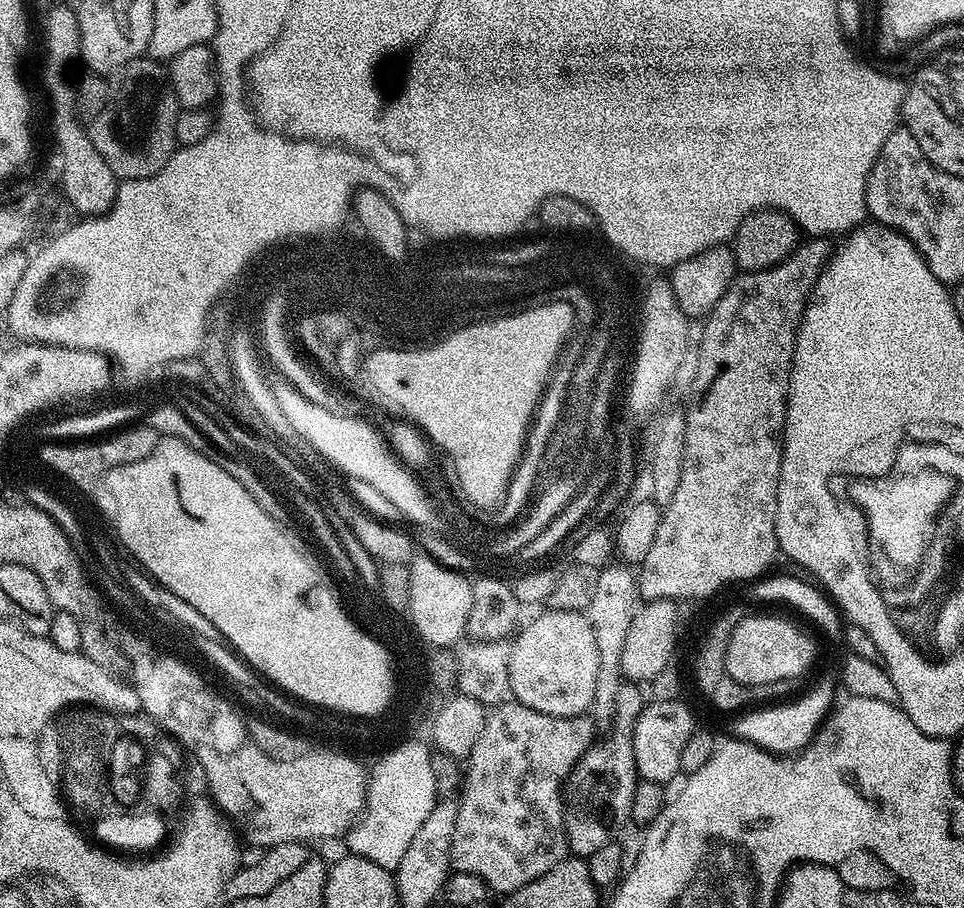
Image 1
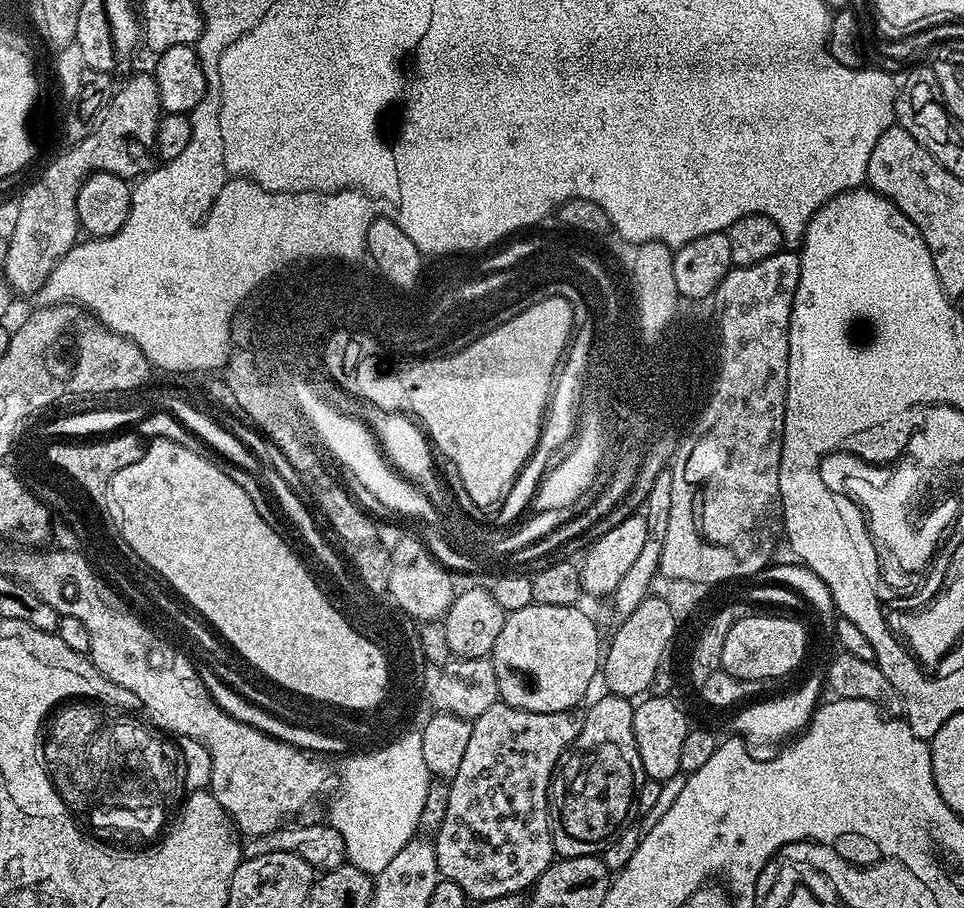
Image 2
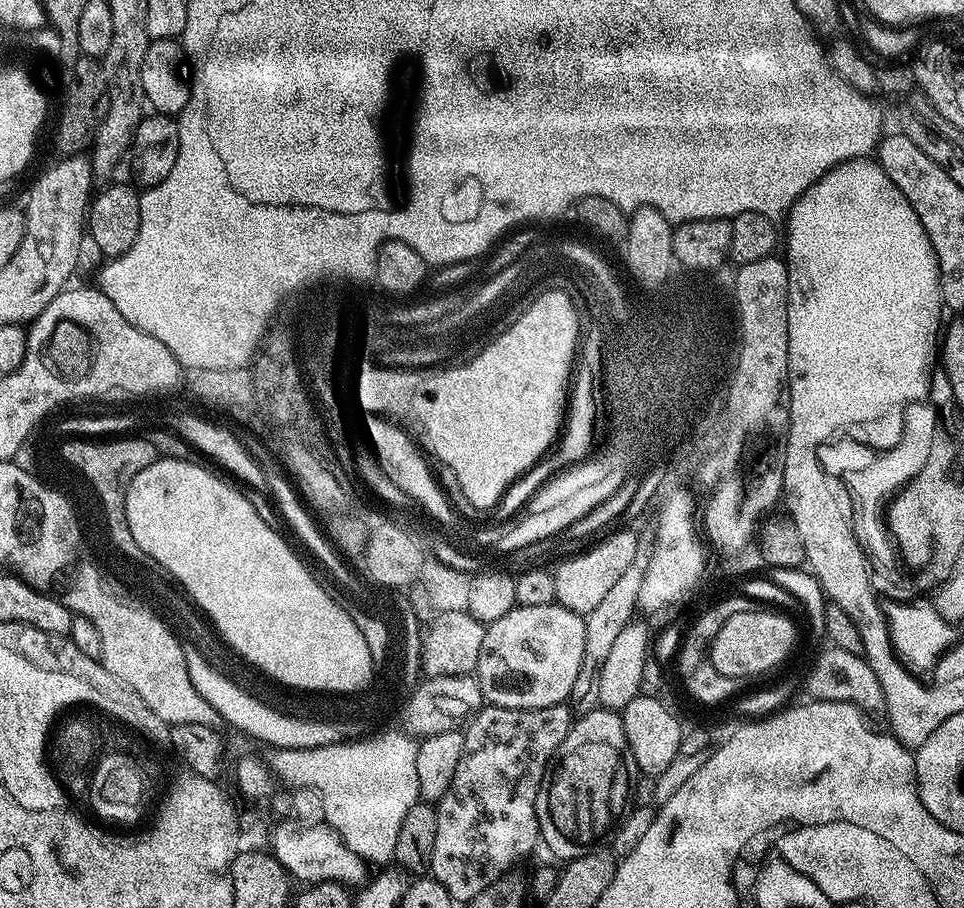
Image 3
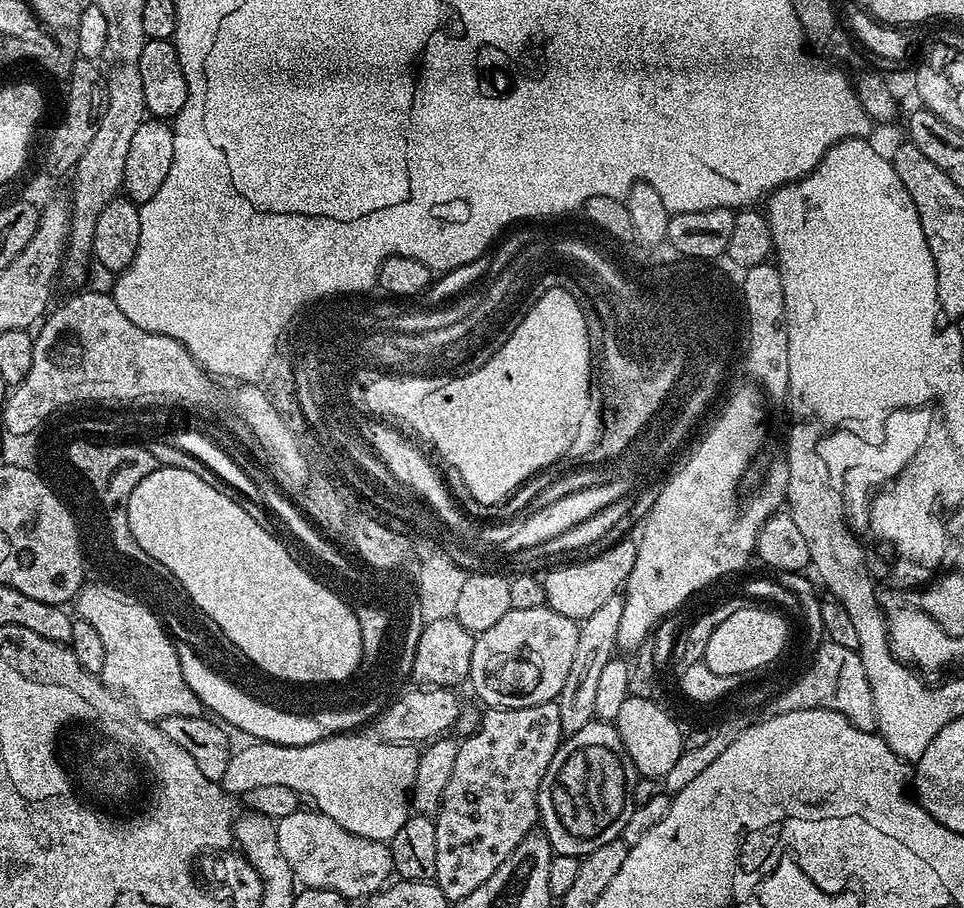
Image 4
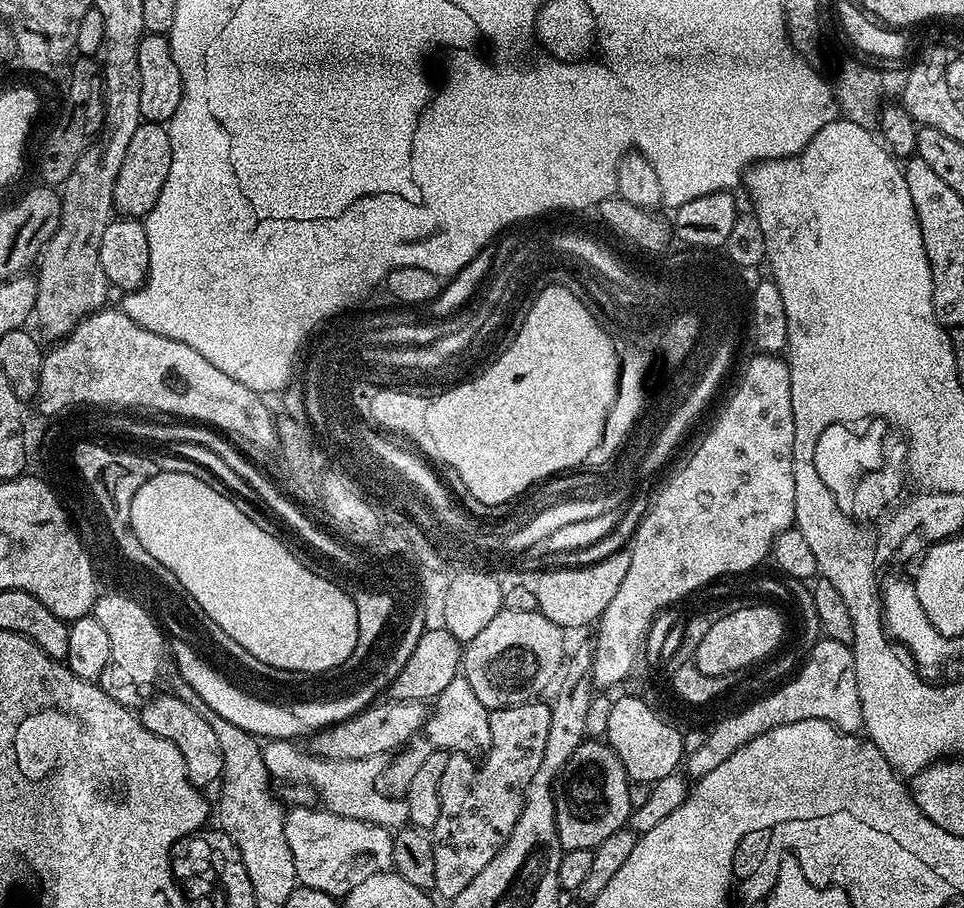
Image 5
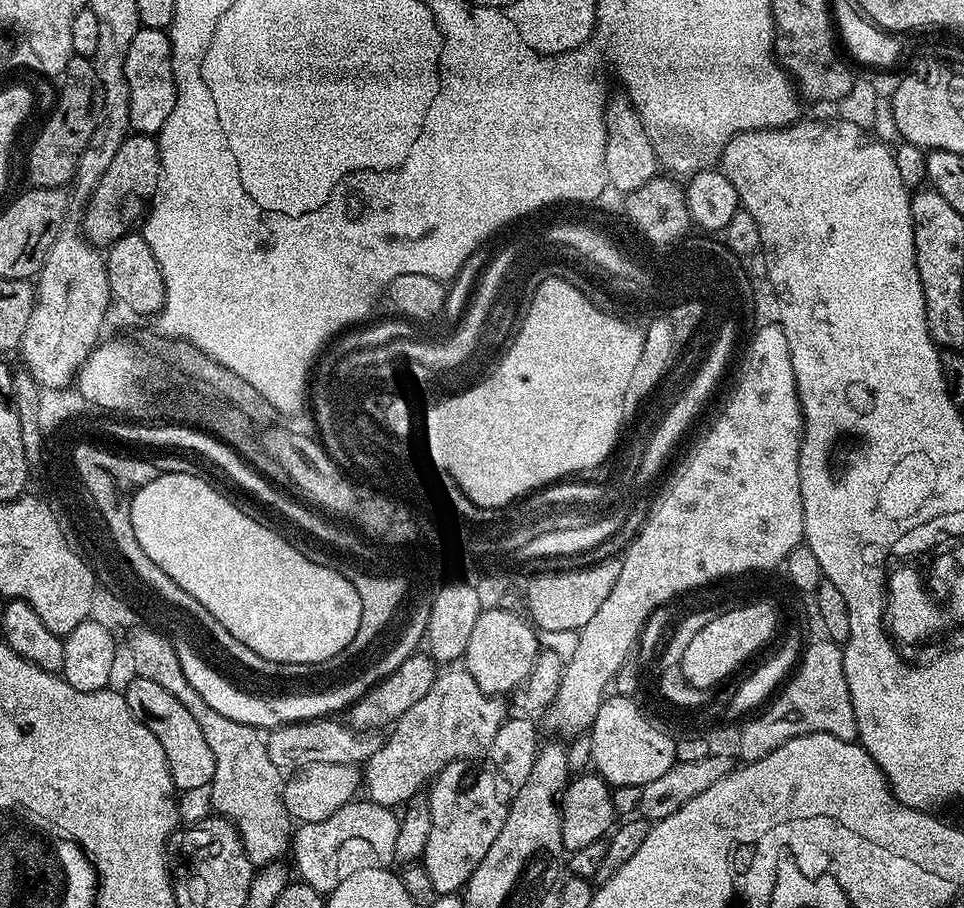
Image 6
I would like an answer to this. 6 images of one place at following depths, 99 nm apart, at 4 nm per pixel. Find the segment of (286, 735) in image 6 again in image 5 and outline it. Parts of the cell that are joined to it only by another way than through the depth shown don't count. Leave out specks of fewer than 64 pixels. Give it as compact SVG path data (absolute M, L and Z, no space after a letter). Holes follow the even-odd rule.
M393 700L388 704L373 703L371 706L359 712L356 716L351 716L349 720L344 720L340 724L334 724L331 728L325 728L313 735L311 751L315 755L323 756L326 760L361 760L371 756L383 757L387 754L395 753L405 747L423 729L426 719L426 708L419 700Z

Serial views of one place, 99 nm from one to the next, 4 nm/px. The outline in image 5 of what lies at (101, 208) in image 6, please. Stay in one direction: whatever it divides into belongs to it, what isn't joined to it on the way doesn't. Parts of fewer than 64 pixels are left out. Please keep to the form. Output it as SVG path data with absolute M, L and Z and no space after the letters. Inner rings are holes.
M141 122L138 130L134 130L134 138L126 146L126 156L122 158L122 168L118 170L118 178L114 182L114 198L112 203L115 211L124 218L143 218L158 202L158 194L162 194L162 186L166 182L166 174L170 174L170 138L168 129L160 122Z

